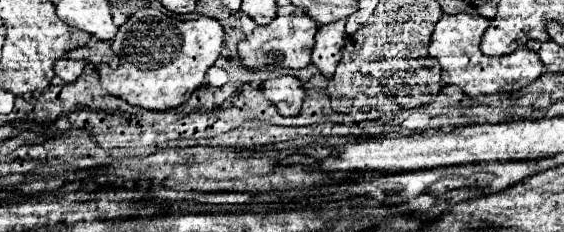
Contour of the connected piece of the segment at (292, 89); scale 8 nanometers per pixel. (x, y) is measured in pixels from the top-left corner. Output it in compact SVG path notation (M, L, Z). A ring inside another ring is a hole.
M282 75L282 77L274 77L274 79L266 79L260 87L260 91L264 93L264 97L272 103L280 103L280 101L288 101L290 105L290 115L298 115L300 107L302 107L302 99L304 99L304 89L302 89L302 81L290 75Z

